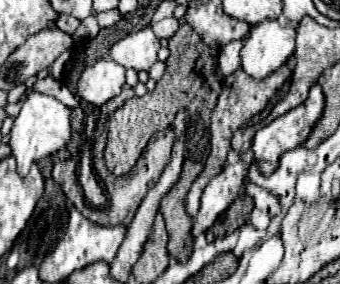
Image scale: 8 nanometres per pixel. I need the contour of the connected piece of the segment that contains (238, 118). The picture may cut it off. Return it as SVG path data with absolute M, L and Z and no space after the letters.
M282 65L278 71L274 71L272 75L268 75L268 77L262 79L262 81L250 79L242 69L238 69L236 73L228 75L228 77L222 81L222 93L220 93L218 103L216 103L216 107L214 107L214 111L212 111L210 155L208 155L208 161L206 161L202 173L196 177L196 181L192 183L190 191L188 191L188 195L186 195L186 211L188 211L190 217L194 217L196 211L198 211L198 207L200 207L200 195L202 195L206 183L210 181L210 177L214 177L214 175L222 169L222 165L224 165L224 161L226 161L226 153L228 153L228 149L230 149L230 137L232 137L232 133L234 133L238 127L246 125L252 115L260 113L260 111L268 105L268 101L276 95L276 91L284 85L284 81L290 79L290 75L292 75L290 67L288 67L288 65Z

